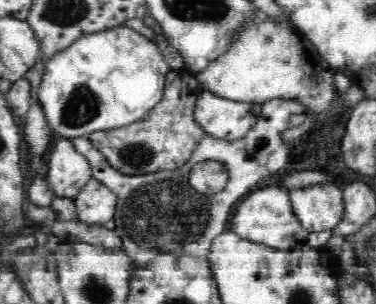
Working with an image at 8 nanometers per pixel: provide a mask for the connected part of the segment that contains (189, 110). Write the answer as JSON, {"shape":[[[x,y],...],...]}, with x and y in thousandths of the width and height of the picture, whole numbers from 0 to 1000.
{"shape":[[[495,224],[455,227],[441,240],[428,329],[383,388],[327,421],[247,438],[234,454],[303,556],[340,579],[500,549],[527,464],[545,441],[543,421],[519,395],[521,342],[535,303],[537,286],[521,243]]]}

